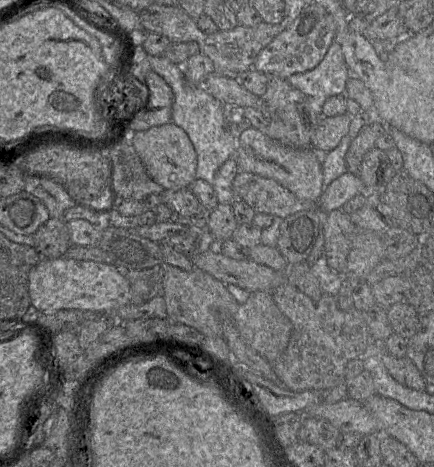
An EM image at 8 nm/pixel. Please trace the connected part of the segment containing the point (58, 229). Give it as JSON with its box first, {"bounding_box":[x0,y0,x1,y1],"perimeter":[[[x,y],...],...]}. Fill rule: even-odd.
{"bounding_box":[33,218,72,258],"perimeter":[[[50,218],[33,237],[34,248],[42,258],[62,257],[72,246],[67,222],[62,218]]]}

